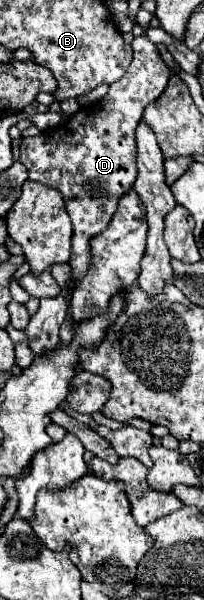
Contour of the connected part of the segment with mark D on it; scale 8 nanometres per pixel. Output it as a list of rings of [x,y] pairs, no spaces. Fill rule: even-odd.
[[[147,35],[135,37],[133,43],[133,61],[125,73],[109,87],[109,93],[93,103],[91,107],[81,109],[69,121],[41,131],[37,137],[23,137],[19,161],[29,171],[29,181],[37,181],[61,191],[67,213],[73,223],[73,279],[81,279],[89,269],[89,241],[93,235],[107,229],[121,195],[125,195],[137,177],[135,167],[135,129],[143,117],[143,109],[157,101],[165,91],[169,81],[169,67],[163,63],[159,49],[153,49],[153,43]]]

